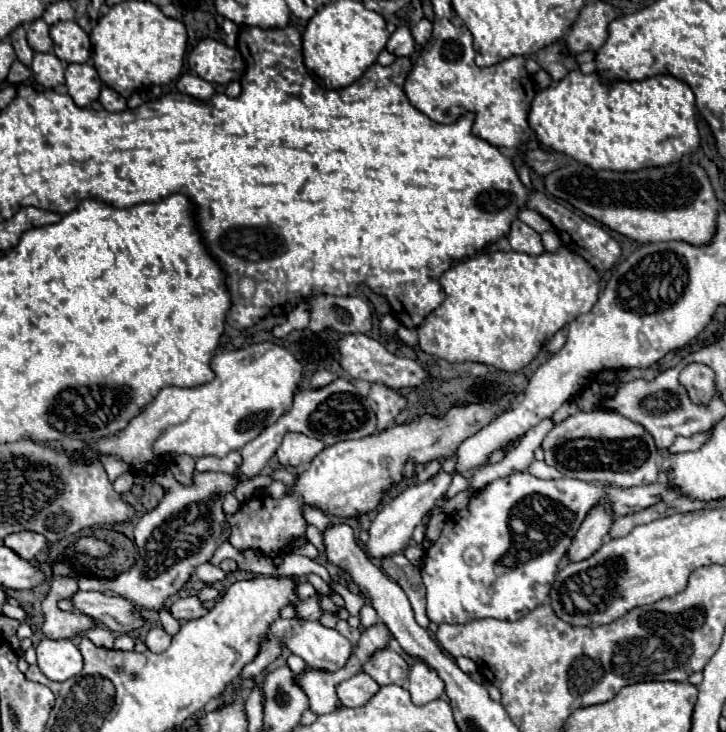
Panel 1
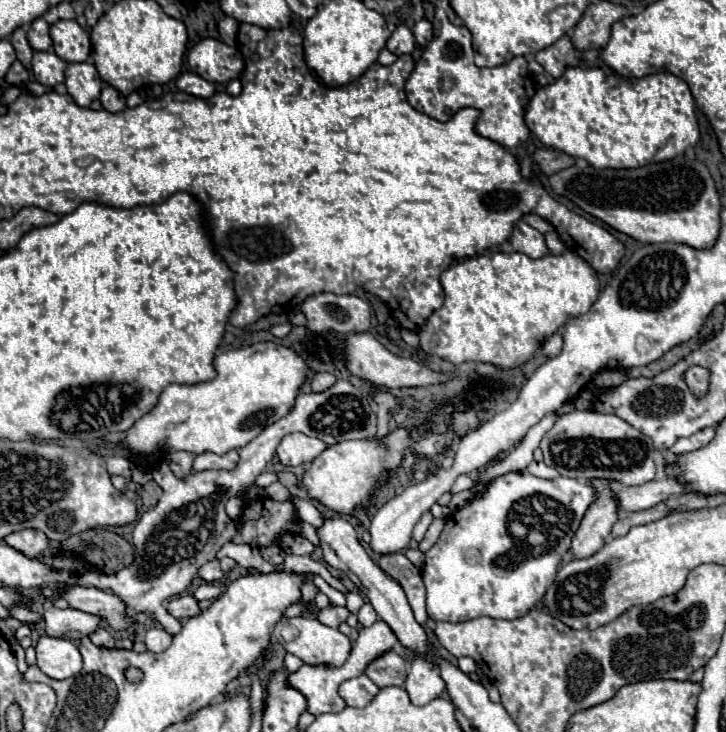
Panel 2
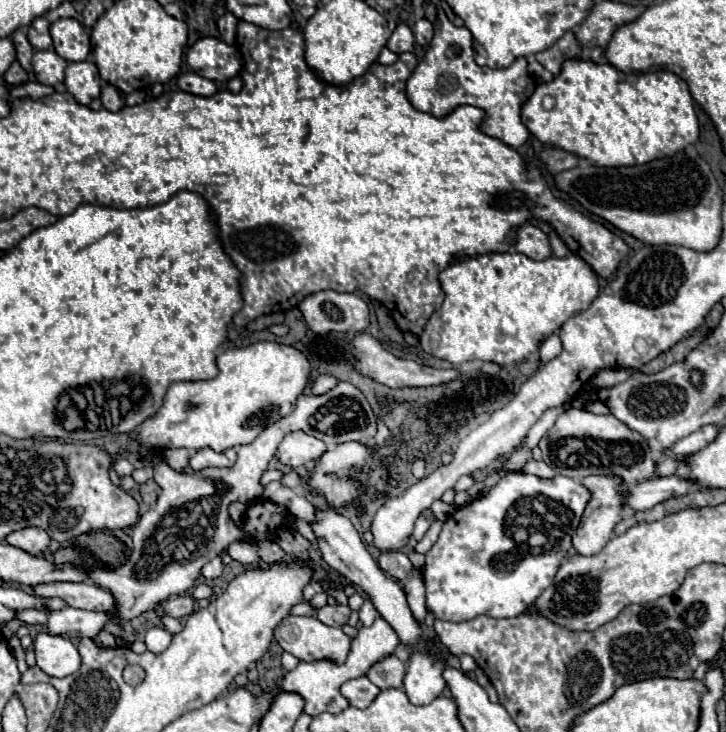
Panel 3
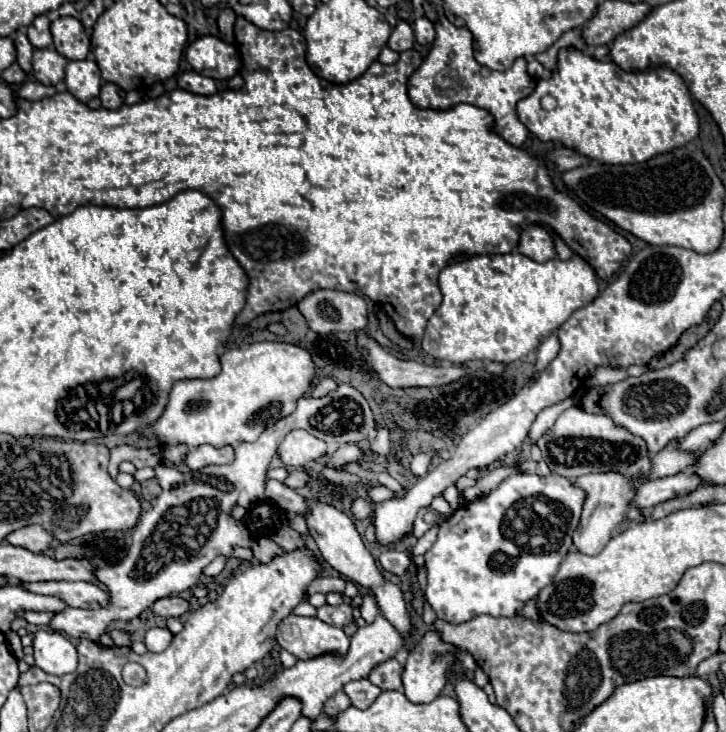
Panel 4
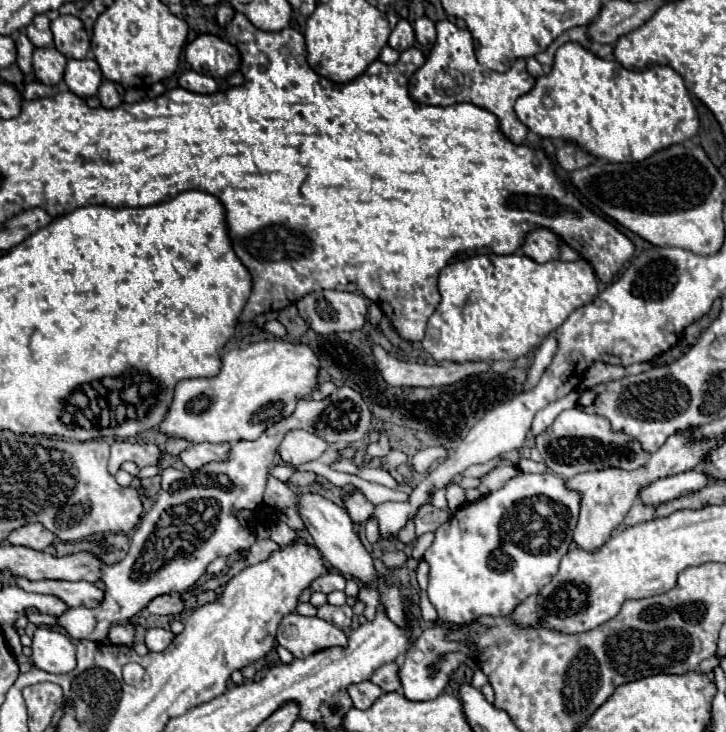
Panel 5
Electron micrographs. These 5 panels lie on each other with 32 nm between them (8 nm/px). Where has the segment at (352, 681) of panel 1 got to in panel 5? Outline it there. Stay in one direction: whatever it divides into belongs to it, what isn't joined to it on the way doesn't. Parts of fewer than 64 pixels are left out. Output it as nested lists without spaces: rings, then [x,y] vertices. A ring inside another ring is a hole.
[[[364,680],[358,684],[350,684],[348,694],[350,694],[350,698],[358,710],[366,710],[374,704],[374,700],[382,694],[382,690],[376,684],[372,684],[370,680]]]

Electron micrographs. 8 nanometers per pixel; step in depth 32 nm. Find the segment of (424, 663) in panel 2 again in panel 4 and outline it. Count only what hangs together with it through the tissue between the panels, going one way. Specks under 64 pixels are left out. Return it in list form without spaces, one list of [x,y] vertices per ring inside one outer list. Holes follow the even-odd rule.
[[[426,632],[404,666],[402,682],[406,698],[414,704],[428,704],[438,698],[446,684],[446,670],[458,656],[440,640],[438,632]]]

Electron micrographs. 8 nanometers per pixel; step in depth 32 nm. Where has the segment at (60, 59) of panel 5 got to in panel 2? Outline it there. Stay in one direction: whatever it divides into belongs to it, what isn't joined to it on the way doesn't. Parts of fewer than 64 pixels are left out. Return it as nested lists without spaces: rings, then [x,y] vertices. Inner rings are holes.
[[[34,52],[32,58],[32,72],[34,78],[42,84],[42,86],[56,86],[60,82],[64,82],[64,70],[66,70],[66,62],[60,60],[54,52]]]

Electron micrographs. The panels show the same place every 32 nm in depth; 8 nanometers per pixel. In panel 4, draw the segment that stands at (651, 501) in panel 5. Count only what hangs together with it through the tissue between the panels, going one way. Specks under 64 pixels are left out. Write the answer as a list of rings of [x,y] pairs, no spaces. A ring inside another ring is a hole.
[[[692,472],[674,474],[674,476],[668,476],[668,478],[646,480],[646,482],[636,486],[632,506],[636,506],[638,510],[650,510],[656,504],[666,502],[670,498],[686,496],[688,492],[692,492],[700,484],[702,484],[702,480],[696,474],[692,474]]]

